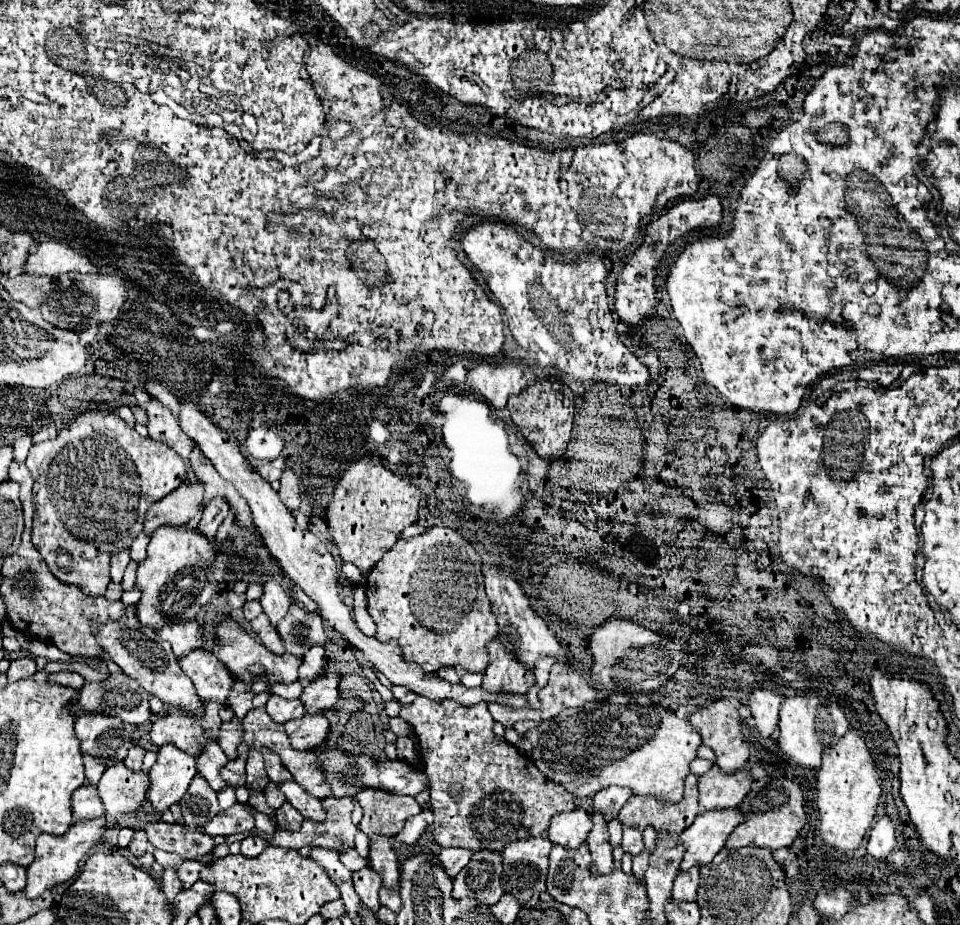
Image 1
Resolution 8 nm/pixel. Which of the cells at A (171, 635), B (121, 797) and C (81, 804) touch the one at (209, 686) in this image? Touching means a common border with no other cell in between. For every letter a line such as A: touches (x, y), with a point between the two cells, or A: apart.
A: touches (190, 652)
B: apart
C: apart

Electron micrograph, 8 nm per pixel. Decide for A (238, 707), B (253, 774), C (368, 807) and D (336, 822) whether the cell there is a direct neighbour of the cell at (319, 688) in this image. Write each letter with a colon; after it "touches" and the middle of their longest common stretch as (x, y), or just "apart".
A: apart
B: apart
C: apart
D: apart

